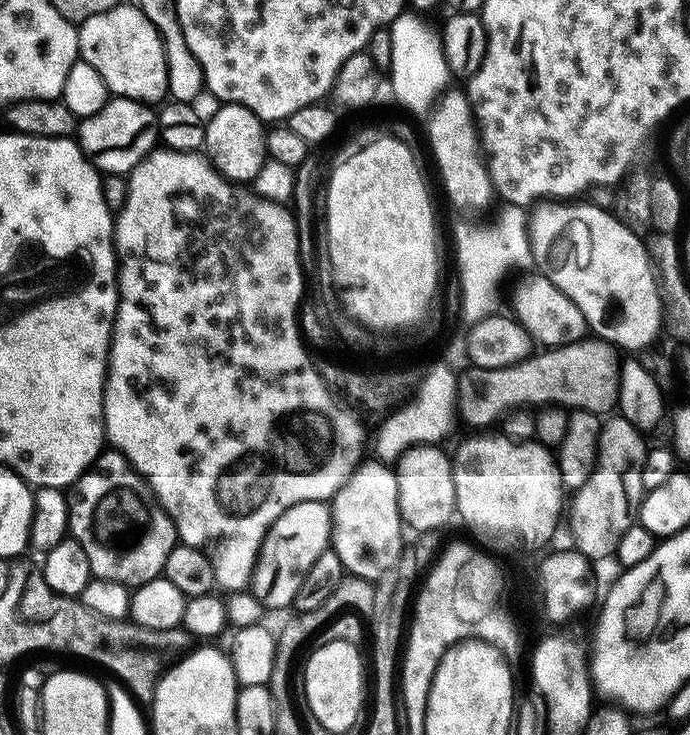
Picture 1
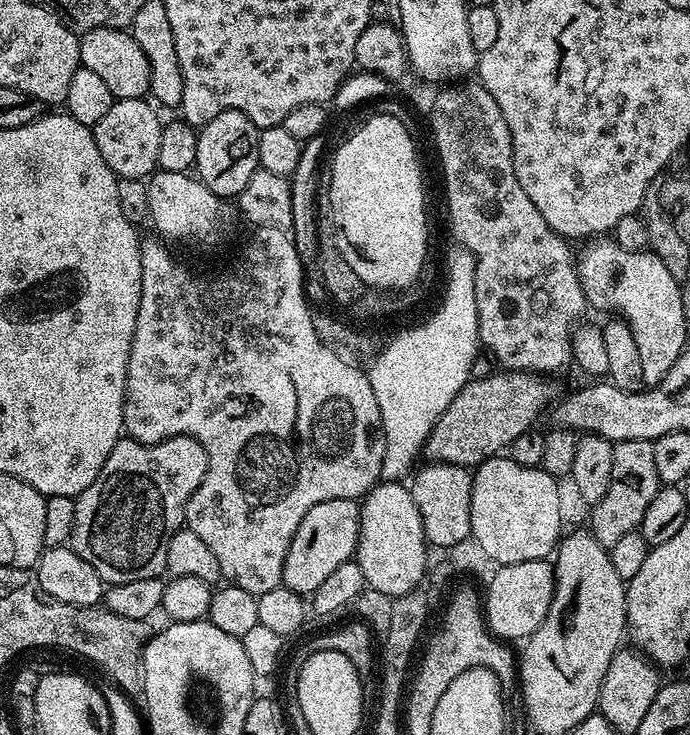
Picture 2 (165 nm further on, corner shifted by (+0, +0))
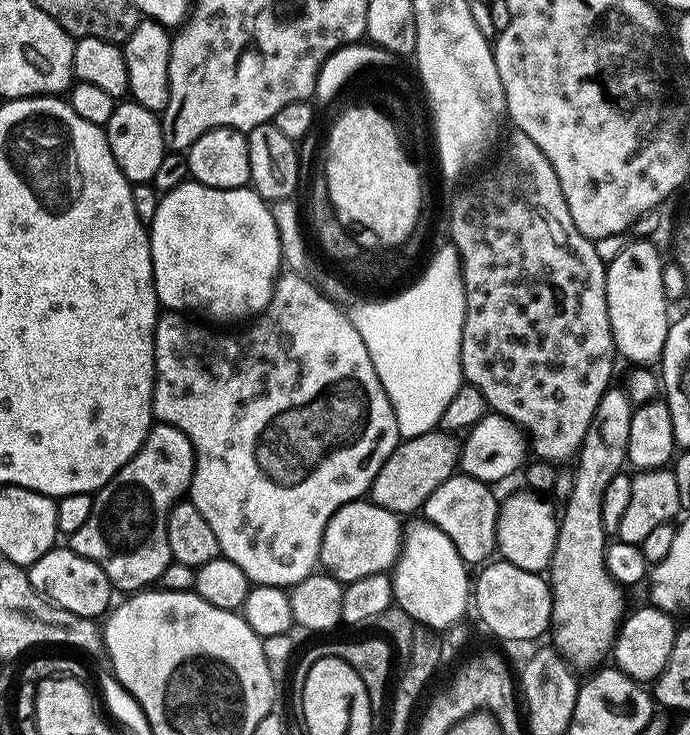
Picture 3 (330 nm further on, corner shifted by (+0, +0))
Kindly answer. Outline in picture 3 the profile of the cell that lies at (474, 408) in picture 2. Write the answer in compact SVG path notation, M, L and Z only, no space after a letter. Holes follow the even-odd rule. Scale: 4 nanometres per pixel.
M435 428L426 434L403 439L375 476L375 482L369 489L372 503L397 516L417 513L426 498L457 471L462 451L461 441L458 442L457 438L455 433Z

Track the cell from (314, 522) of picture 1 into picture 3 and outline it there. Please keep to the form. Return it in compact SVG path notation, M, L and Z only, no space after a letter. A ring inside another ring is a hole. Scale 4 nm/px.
M371 499L351 500L339 508L324 528L320 542L319 567L335 576L341 585L364 578L366 574L388 572L398 552L398 516L373 504Z

